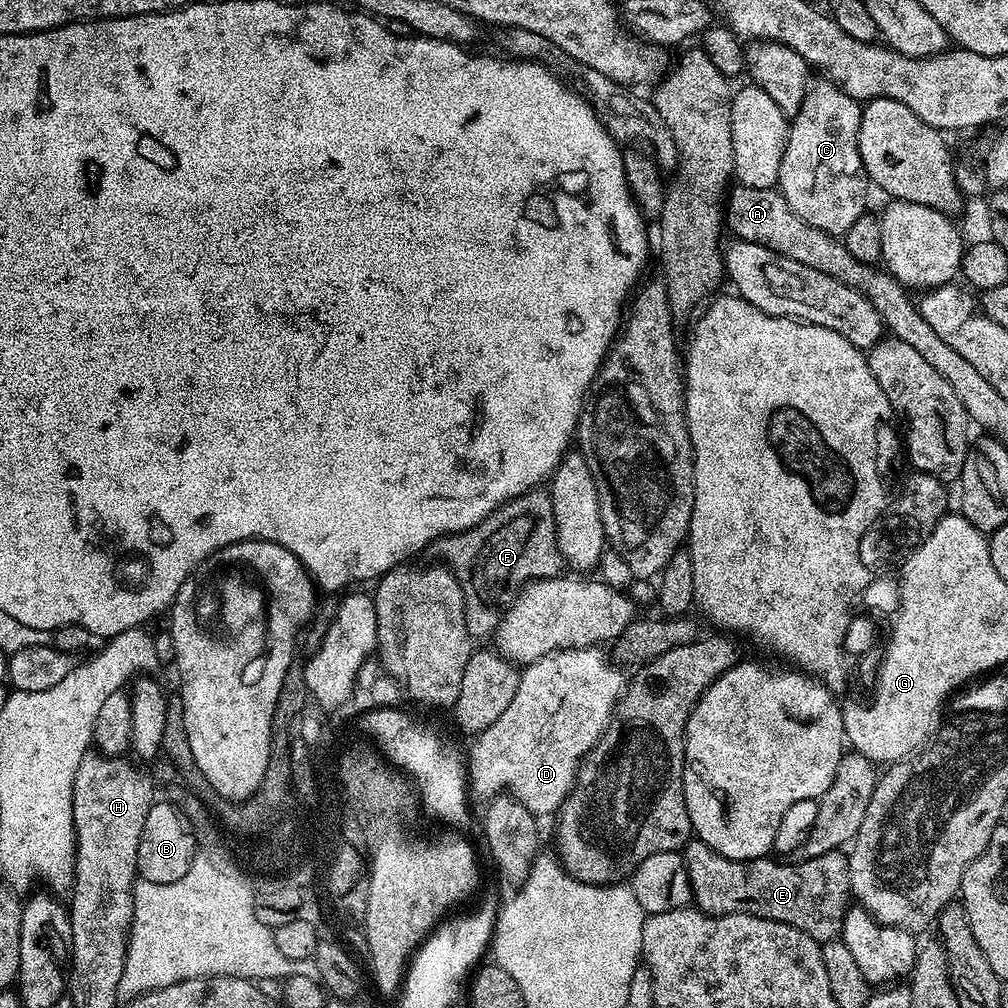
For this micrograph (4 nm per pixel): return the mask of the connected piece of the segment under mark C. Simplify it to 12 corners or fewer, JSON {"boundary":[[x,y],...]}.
{"boundary":[[813,83],[791,117],[778,191],[843,238],[870,189],[862,104]]}

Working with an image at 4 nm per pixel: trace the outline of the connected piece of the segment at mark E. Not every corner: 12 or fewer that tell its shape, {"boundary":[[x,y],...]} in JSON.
{"boundary":[[682,849],[692,904],[838,928],[850,907],[843,851],[779,864]]}

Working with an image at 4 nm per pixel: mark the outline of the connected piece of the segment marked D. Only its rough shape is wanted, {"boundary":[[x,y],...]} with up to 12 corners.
{"boundary":[[600,646],[519,673],[470,792],[559,813],[630,680]]}

